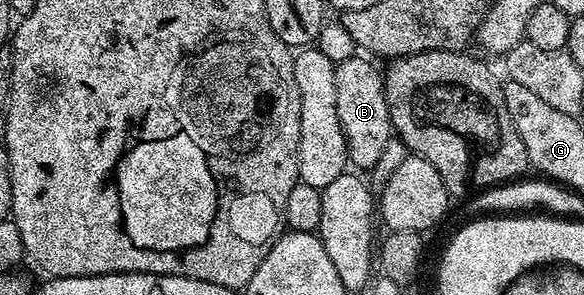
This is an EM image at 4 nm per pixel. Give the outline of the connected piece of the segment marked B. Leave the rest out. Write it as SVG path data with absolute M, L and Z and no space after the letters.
M358 53L337 64L335 69L335 109L339 113L339 125L343 125L349 163L364 169L376 165L387 141L395 135L387 109L385 76L380 70L377 72L376 65L372 58Z

